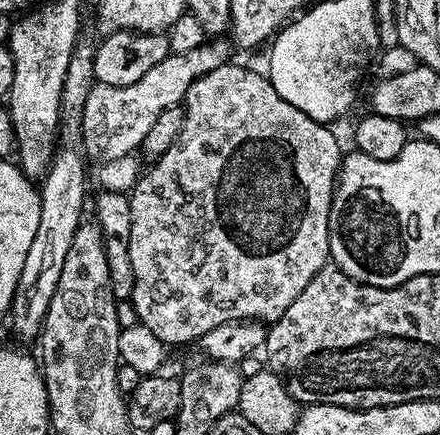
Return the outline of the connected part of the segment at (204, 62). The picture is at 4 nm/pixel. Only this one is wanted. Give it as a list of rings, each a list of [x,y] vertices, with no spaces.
[[[217,38],[200,44],[187,54],[171,54],[163,58],[159,66],[151,66],[151,70],[147,70],[147,74],[143,74],[139,82],[131,82],[131,86],[94,83],[91,94],[87,94],[79,125],[84,155],[89,158],[97,156],[96,159],[102,161],[136,153],[143,138],[147,138],[147,130],[151,130],[155,118],[159,118],[163,110],[178,107],[184,101],[191,82],[230,59],[225,42],[224,39]]]

